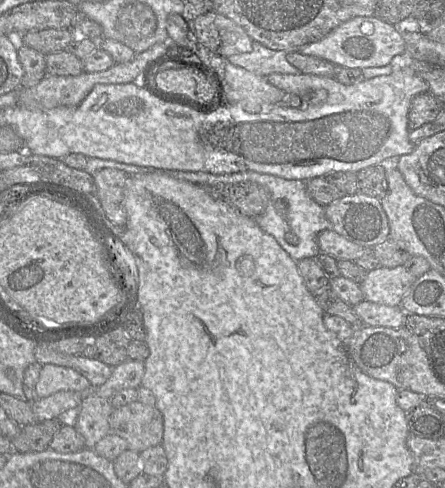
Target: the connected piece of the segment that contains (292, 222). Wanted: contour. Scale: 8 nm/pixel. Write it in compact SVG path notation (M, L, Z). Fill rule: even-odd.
M87 158L85 171L90 175L93 175L96 171L103 168L118 169L124 171L128 175L164 172L172 177L189 181L201 187L223 187L225 184L235 184L240 182L253 182L265 186L270 191L269 204L267 205L265 211L256 216L254 219L260 228L264 232L272 235L279 245L296 262L304 258L318 256L320 249L317 242L317 236L321 231L330 227L329 221L325 216L325 207L318 204L309 196L306 188L306 181L287 180L275 175L262 174L255 171L241 171L231 174L211 174L206 172L156 169L153 167L129 165L100 158ZM278 200L283 200L287 204L285 216L280 215L275 208L275 202Z

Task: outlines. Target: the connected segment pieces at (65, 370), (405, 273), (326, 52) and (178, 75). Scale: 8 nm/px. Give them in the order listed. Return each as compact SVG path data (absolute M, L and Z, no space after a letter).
M44 364L35 385L35 393L37 398L43 398L62 390L83 391L90 386L86 377L71 368Z
M404 265L394 268L379 266L368 271L359 285L364 300L387 306L400 306L416 278Z
M374 15L351 18L334 28L322 39L299 49L299 52L304 55L322 58L335 66L356 69L387 66L393 57L403 54L404 51L405 42L400 31L394 25Z
M171 68L156 75L155 82L164 92L180 95L199 103L215 100L212 82L200 71L190 68Z

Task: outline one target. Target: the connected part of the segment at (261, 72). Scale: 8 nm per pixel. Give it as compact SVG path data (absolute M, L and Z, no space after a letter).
M252 40L252 46L251 52L231 55L227 57L228 61L233 65L263 77L272 73L301 73L287 61L287 52L269 49L256 40Z

